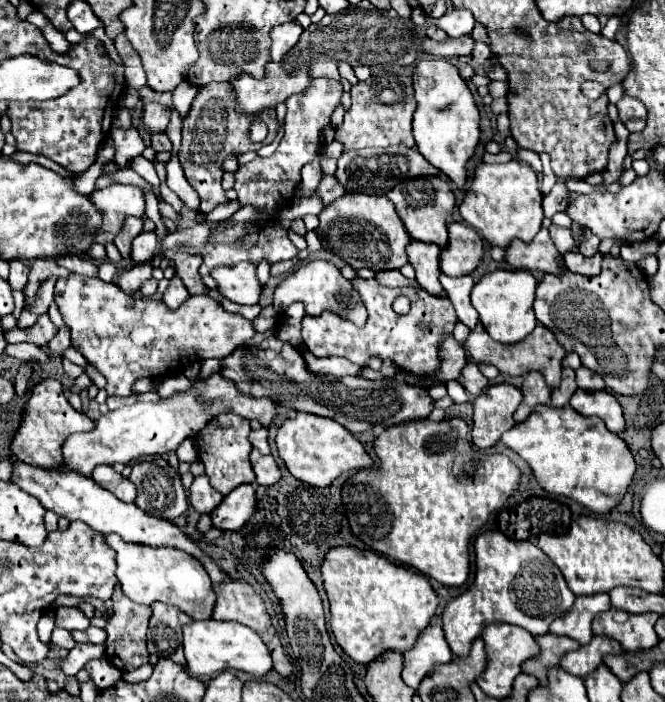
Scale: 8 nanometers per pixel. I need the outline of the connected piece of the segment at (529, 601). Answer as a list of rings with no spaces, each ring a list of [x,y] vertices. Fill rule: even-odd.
[[[486,531],[476,537],[474,553],[474,583],[462,595],[452,599],[442,613],[442,629],[446,639],[450,639],[450,651],[456,657],[468,655],[472,639],[476,639],[490,623],[518,625],[536,637],[548,633],[548,625],[556,615],[572,607],[576,597],[566,581],[562,581],[560,569],[540,547],[536,547],[534,541],[516,541],[500,531]]]

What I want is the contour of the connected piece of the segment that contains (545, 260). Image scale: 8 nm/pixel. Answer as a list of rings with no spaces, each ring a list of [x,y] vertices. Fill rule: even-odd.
[[[542,227],[530,243],[512,239],[506,247],[506,263],[516,269],[540,271],[540,273],[560,273],[564,267],[562,259],[556,257],[556,247],[548,237],[548,229]]]

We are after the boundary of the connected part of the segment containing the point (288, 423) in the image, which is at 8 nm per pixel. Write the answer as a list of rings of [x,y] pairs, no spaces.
[[[298,413],[294,419],[286,419],[280,425],[276,433],[276,447],[290,475],[312,487],[328,487],[346,471],[366,469],[374,465],[370,455],[364,451],[364,445],[356,441],[348,429],[340,427],[340,423],[334,419],[324,419],[308,413]]]

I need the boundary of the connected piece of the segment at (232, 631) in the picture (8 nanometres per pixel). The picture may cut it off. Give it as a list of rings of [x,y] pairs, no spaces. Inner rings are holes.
[[[216,619],[192,621],[190,625],[182,627],[182,633],[184,633],[184,655],[188,659],[188,673],[192,677],[214,675],[226,669],[236,669],[256,677],[264,677],[272,669],[268,647],[260,639],[260,635],[256,635],[256,631],[252,631],[242,623],[216,621]]]

